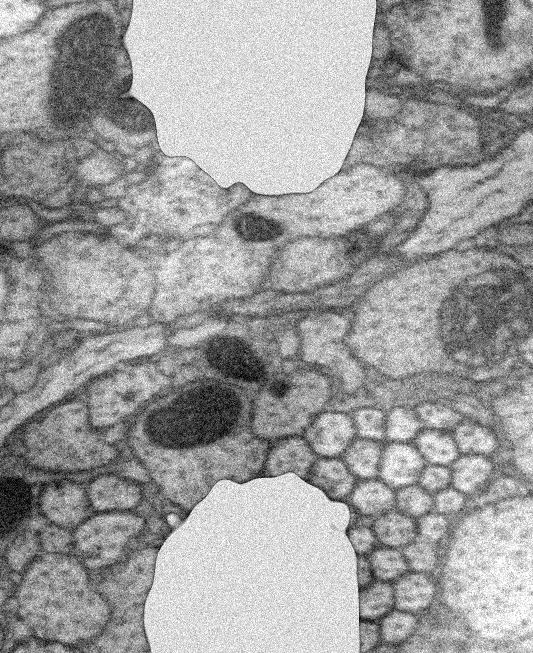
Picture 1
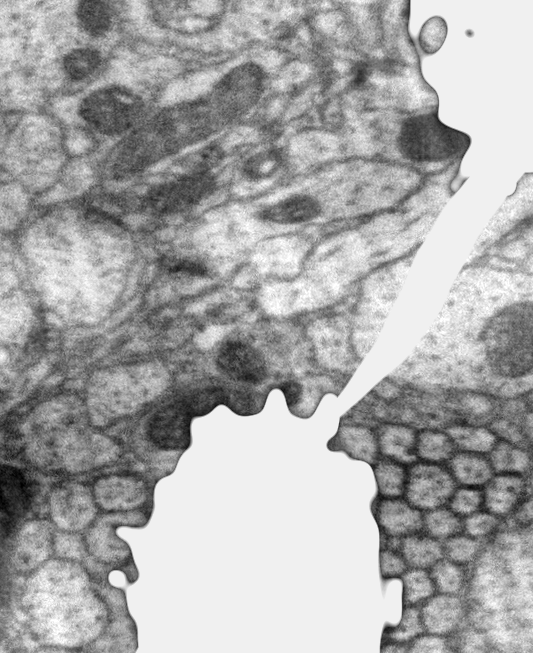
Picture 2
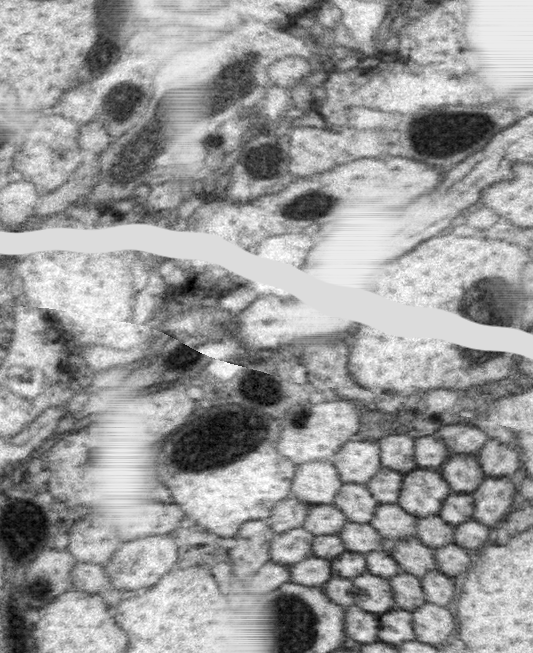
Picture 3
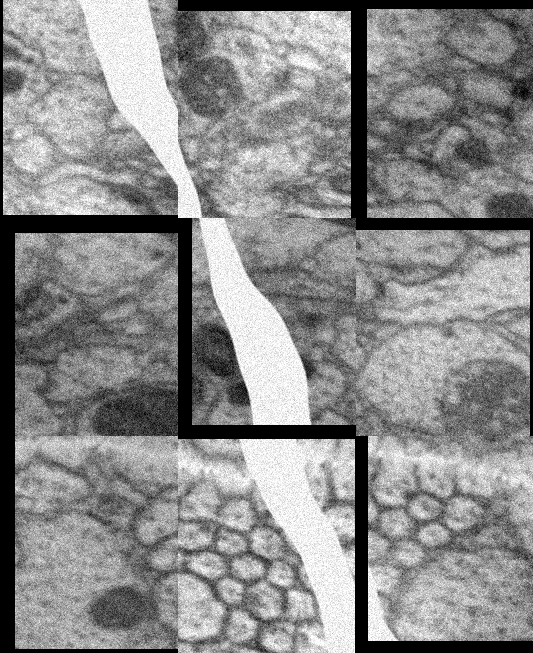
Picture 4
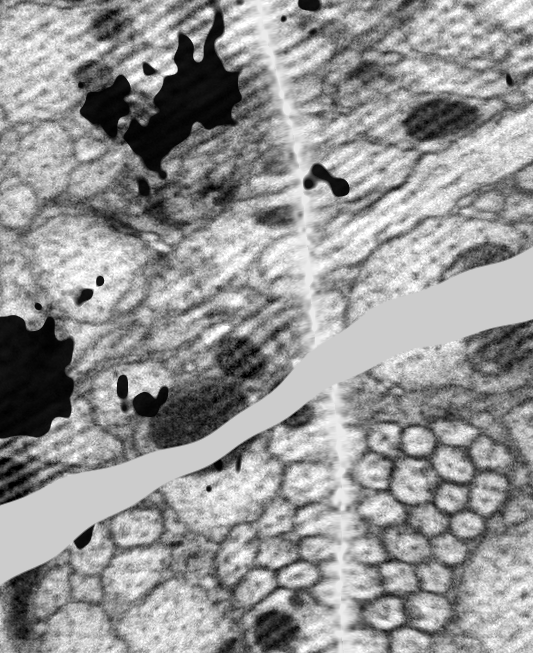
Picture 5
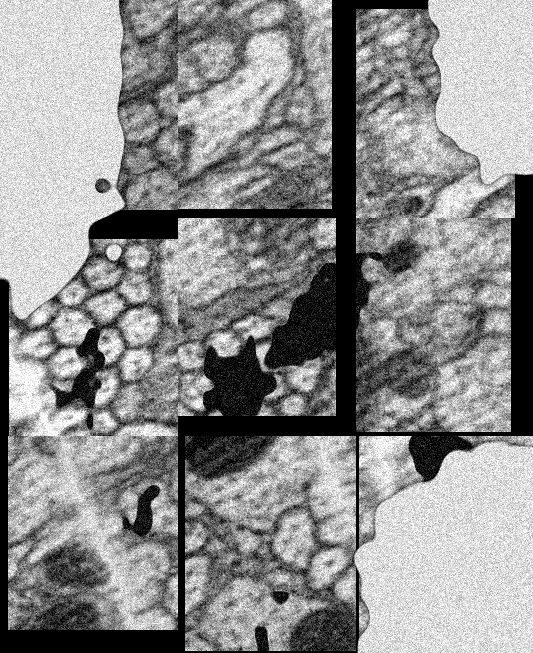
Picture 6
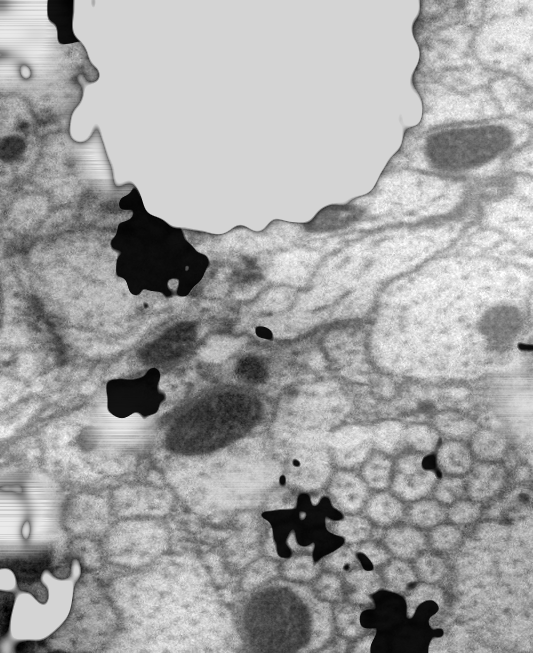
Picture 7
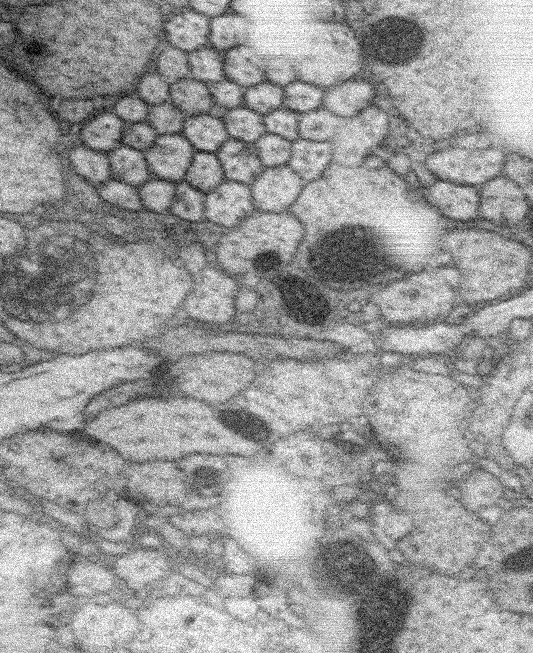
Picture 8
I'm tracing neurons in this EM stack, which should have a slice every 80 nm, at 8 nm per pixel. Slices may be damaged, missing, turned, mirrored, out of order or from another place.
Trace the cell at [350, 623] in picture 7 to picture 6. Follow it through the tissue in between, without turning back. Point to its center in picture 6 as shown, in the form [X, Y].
[72, 362]

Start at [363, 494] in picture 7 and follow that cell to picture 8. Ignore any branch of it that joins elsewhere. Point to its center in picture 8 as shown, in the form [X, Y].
[239, 161]

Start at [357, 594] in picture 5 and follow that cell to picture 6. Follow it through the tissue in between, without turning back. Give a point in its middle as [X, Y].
[73, 327]

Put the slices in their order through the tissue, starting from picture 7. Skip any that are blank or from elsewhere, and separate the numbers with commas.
7, 3, 2, 5, 4, 8, 1, 6

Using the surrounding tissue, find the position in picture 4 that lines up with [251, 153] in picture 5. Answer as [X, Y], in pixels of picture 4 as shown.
[314, 166]

